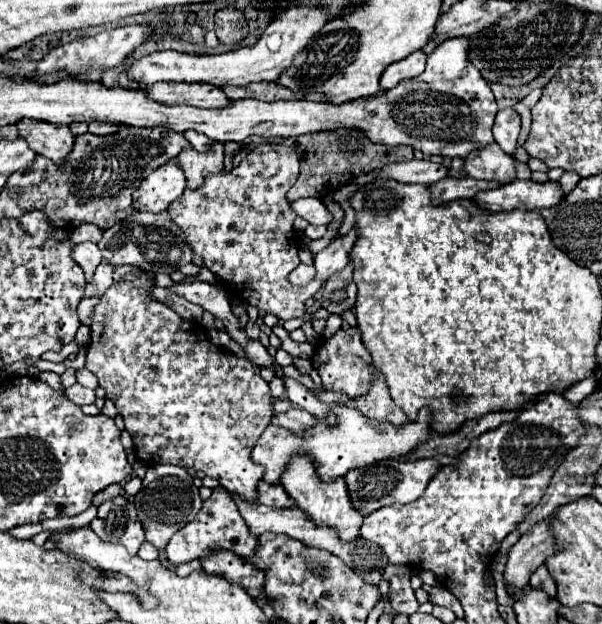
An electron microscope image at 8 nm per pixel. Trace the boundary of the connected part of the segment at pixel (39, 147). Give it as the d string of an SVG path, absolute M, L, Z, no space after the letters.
M21 119L17 123L19 135L29 143L29 147L49 157L55 163L63 163L69 151L73 149L75 135L71 133L69 125L55 125L55 123L39 123L37 119Z

